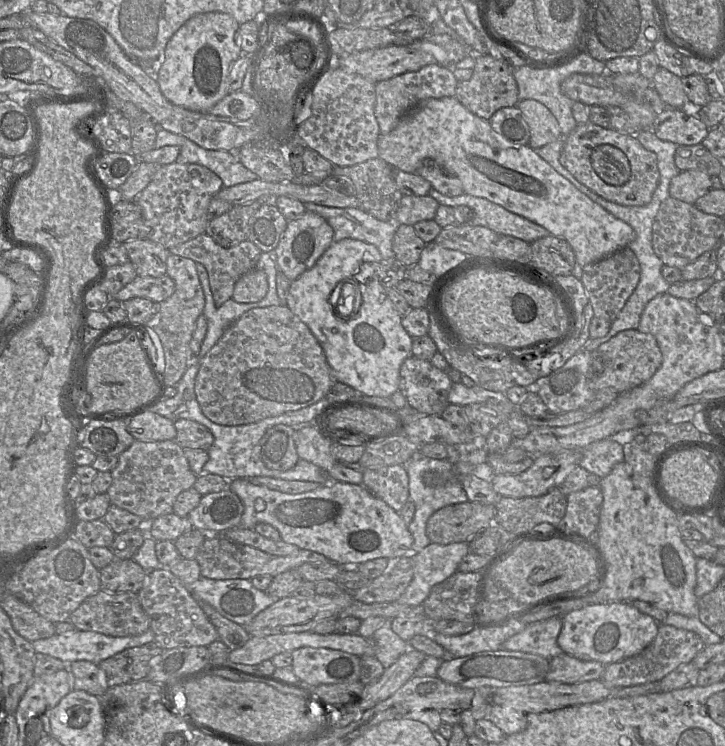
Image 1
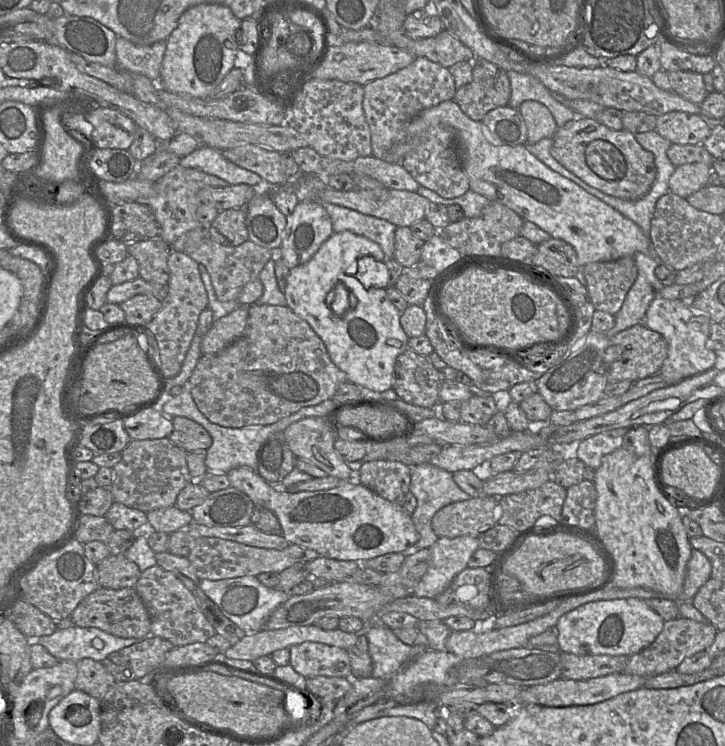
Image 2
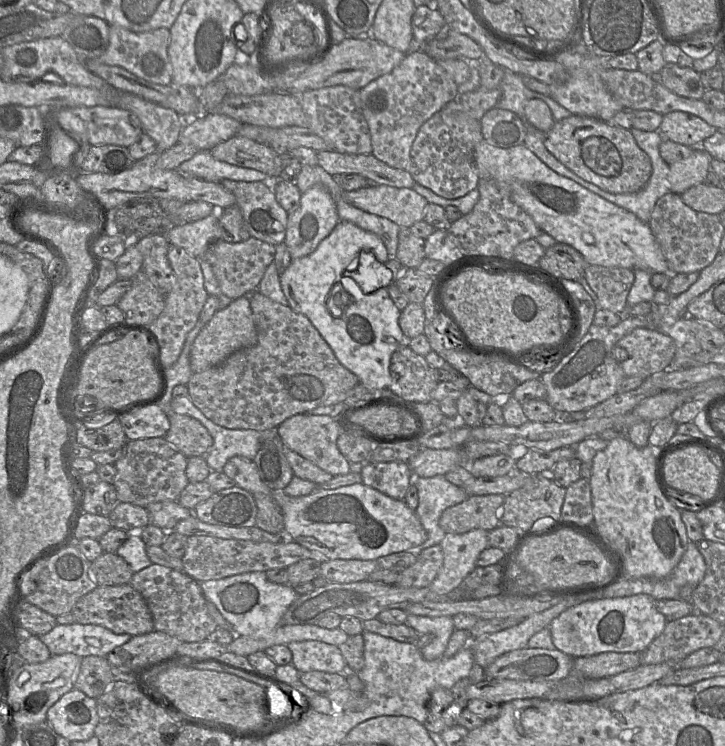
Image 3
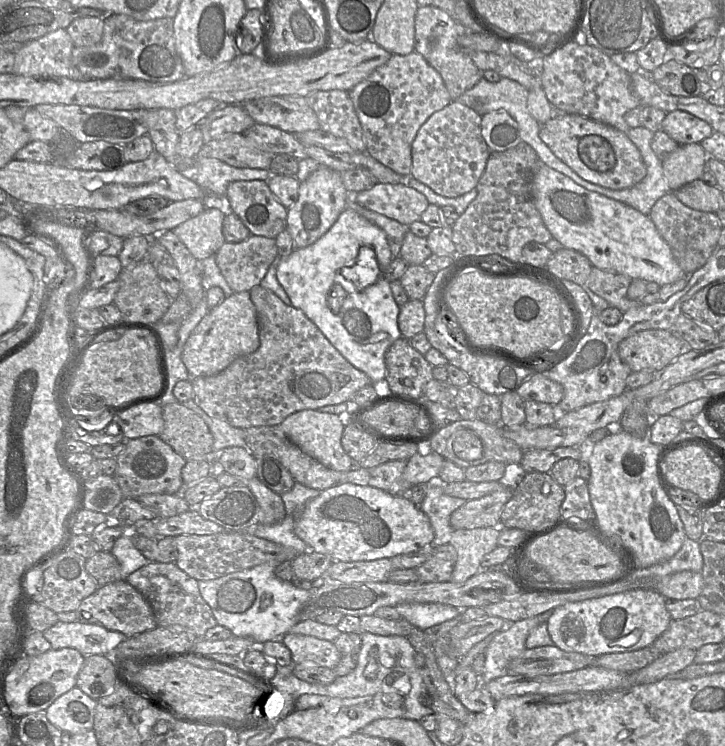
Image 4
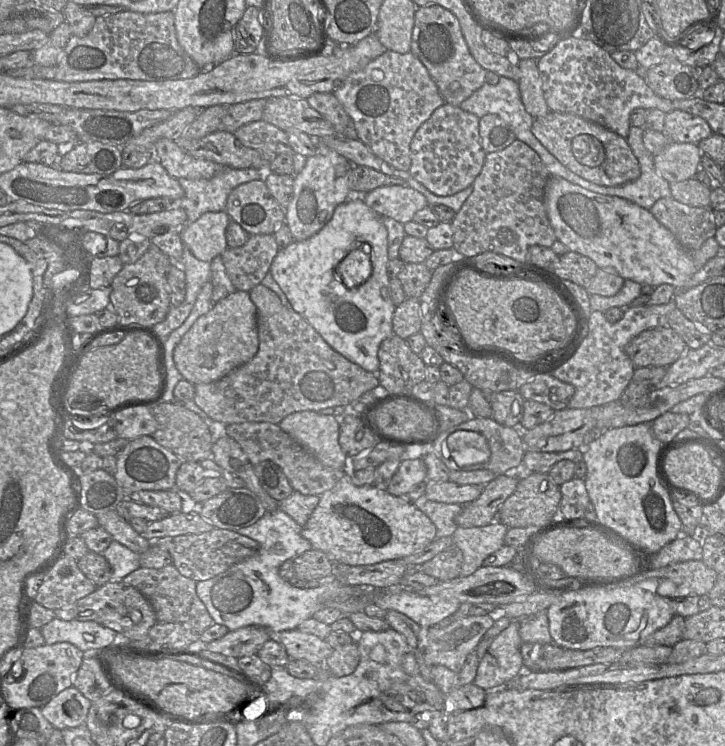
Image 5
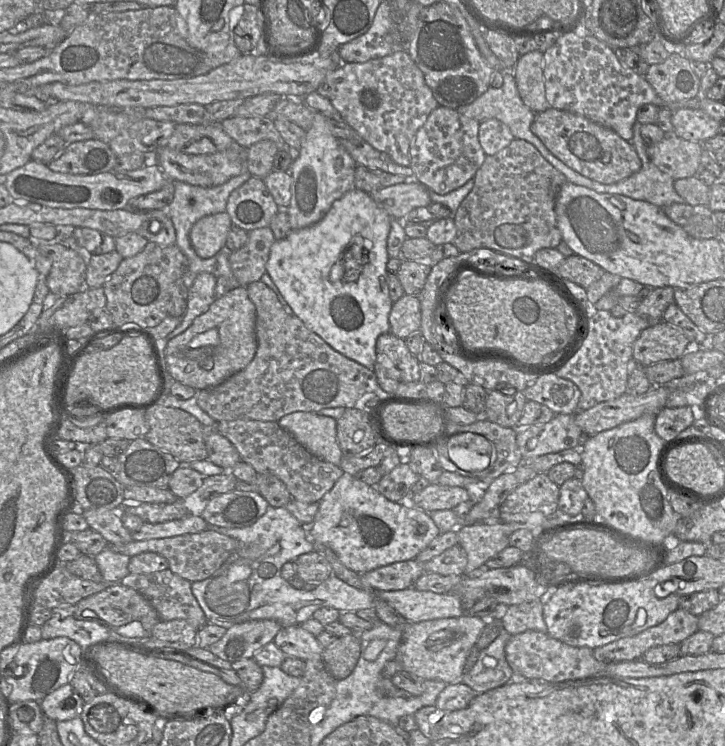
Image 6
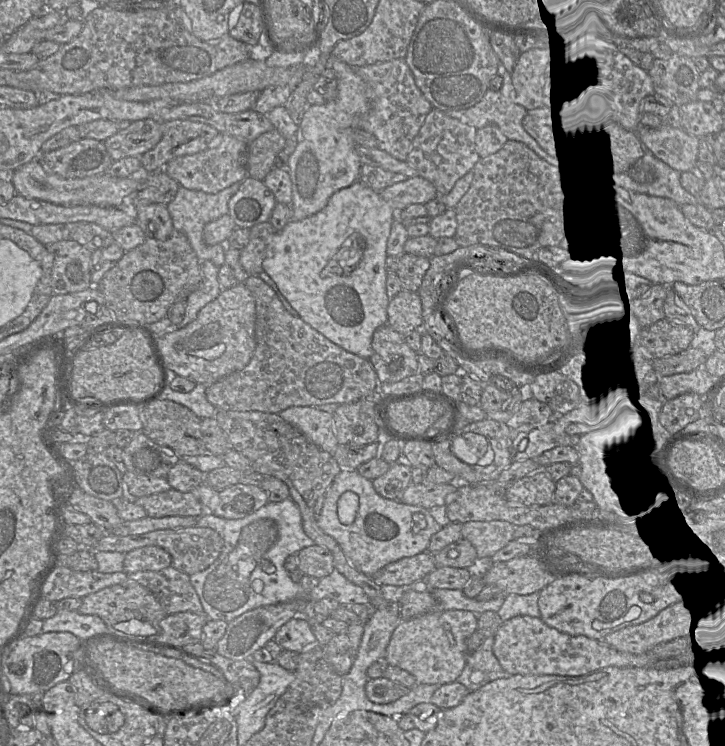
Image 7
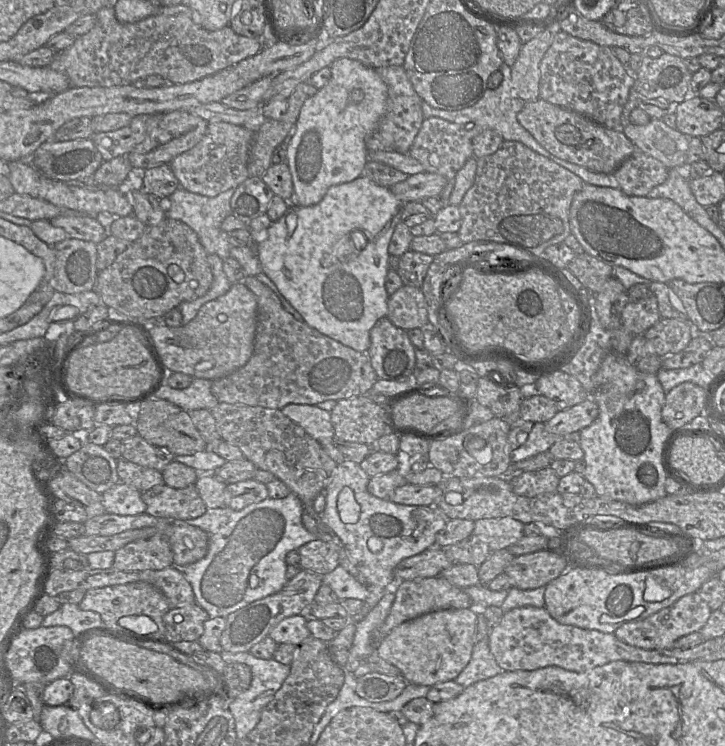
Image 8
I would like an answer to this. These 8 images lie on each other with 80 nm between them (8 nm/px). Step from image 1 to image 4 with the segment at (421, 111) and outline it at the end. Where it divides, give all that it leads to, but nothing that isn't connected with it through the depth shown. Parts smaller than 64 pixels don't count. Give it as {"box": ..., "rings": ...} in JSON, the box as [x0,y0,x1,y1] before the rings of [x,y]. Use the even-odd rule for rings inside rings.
{"box":[531,162,686,286],"rings":[[[544,162],[531,177],[531,195],[552,237],[585,255],[593,267],[660,286],[686,276],[649,215],[585,189]]]}

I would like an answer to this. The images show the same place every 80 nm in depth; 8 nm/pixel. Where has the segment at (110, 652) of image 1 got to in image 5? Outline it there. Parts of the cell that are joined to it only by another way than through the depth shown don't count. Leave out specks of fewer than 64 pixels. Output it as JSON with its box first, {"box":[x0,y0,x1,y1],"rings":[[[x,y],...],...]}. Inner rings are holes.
{"box":[41,617,127,655],"rings":[[[55,617],[41,628],[41,633],[46,644],[51,645],[59,642],[68,642],[79,648],[86,655],[103,654],[109,650],[120,647],[124,643],[127,643],[127,641],[123,640],[122,635],[110,628],[102,626],[94,621],[78,619],[65,621]]]}

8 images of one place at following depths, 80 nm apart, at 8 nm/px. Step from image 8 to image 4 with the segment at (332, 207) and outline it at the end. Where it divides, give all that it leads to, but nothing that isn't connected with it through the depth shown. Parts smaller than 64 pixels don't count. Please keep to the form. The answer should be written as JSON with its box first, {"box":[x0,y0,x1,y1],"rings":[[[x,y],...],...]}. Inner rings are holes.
{"box":[276,208,402,383],"rings":[[[346,208],[317,241],[304,248],[296,248],[286,259],[281,259],[276,275],[291,305],[302,310],[345,359],[363,371],[372,383],[377,383],[386,376],[387,350],[402,337],[398,327],[400,307],[393,297],[389,279],[380,278],[373,285],[358,291],[351,281],[340,274],[341,268],[355,264],[362,246],[374,249],[379,267],[384,276],[387,275],[393,255],[386,233],[355,210]],[[335,283],[345,292],[345,297],[338,301],[337,310],[328,304],[328,295]]]}

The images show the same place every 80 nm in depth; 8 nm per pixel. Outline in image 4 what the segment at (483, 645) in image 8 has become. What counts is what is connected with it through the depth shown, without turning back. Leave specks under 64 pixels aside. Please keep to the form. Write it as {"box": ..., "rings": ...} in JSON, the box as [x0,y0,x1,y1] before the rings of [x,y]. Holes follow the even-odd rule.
{"box":[479,610,553,685],"rings":[[[553,610],[509,623],[496,634],[484,651],[484,668],[479,677],[480,685],[509,674],[510,662],[526,648],[525,642],[530,631],[548,621]]]}

